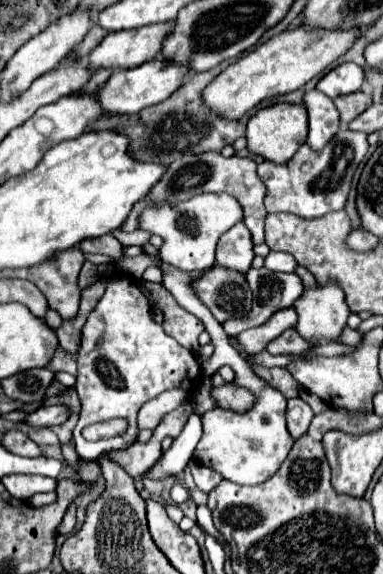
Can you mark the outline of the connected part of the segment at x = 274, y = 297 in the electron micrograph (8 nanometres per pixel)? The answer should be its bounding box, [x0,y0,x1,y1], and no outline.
[222,267,304,335]

